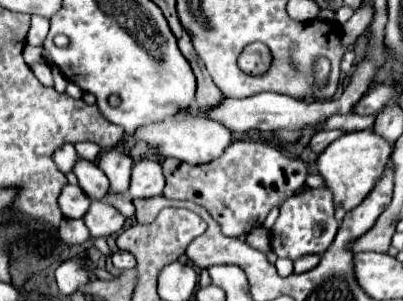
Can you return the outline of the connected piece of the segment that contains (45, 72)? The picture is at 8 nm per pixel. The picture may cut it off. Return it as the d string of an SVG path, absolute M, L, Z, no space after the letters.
M36 63L31 67L37 79L40 79L44 85L52 85L52 73L50 67L45 63Z

